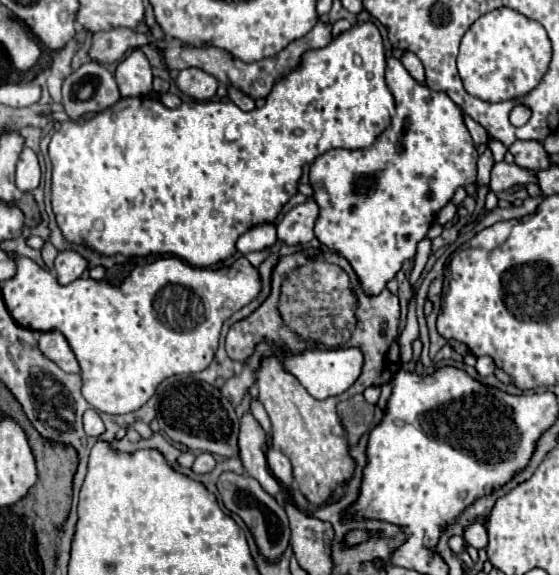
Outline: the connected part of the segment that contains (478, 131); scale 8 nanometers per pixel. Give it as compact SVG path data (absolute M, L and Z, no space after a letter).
M464 114L464 123L468 128L475 145L488 143L490 136L480 124L472 120L472 118L466 114Z

